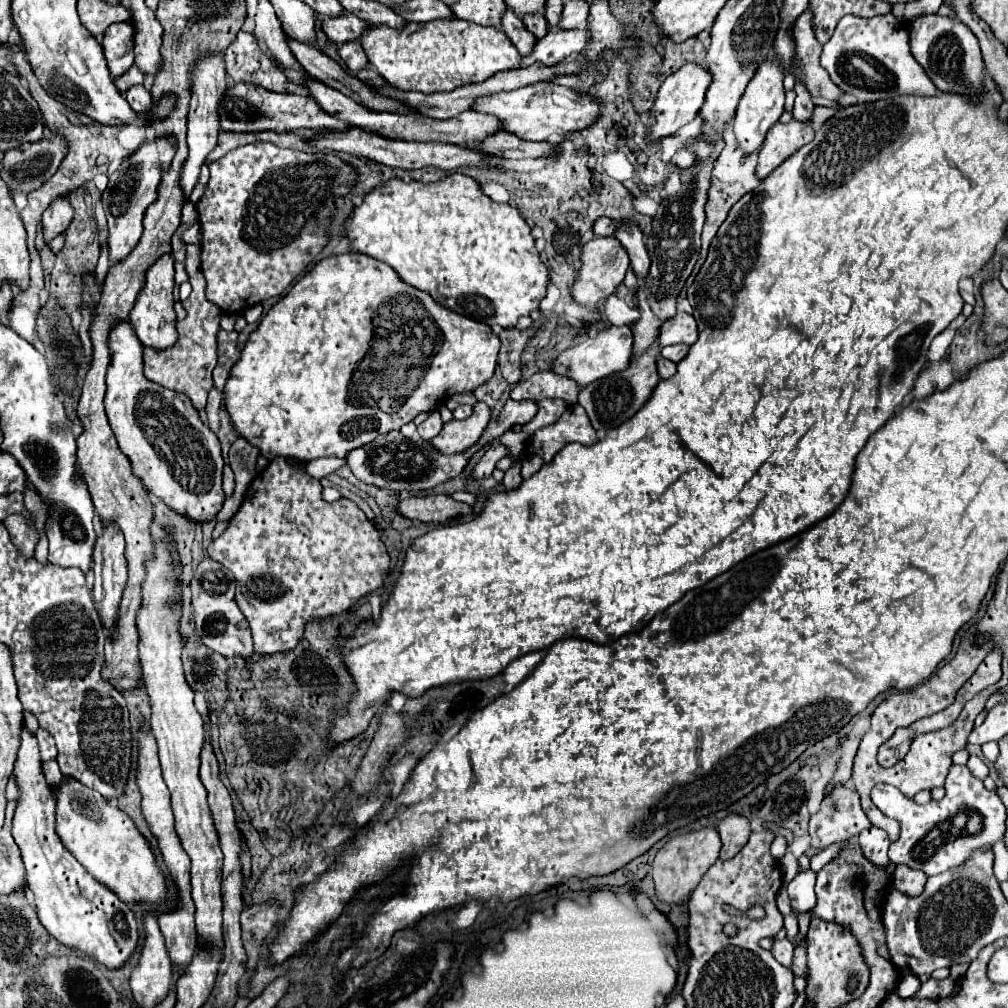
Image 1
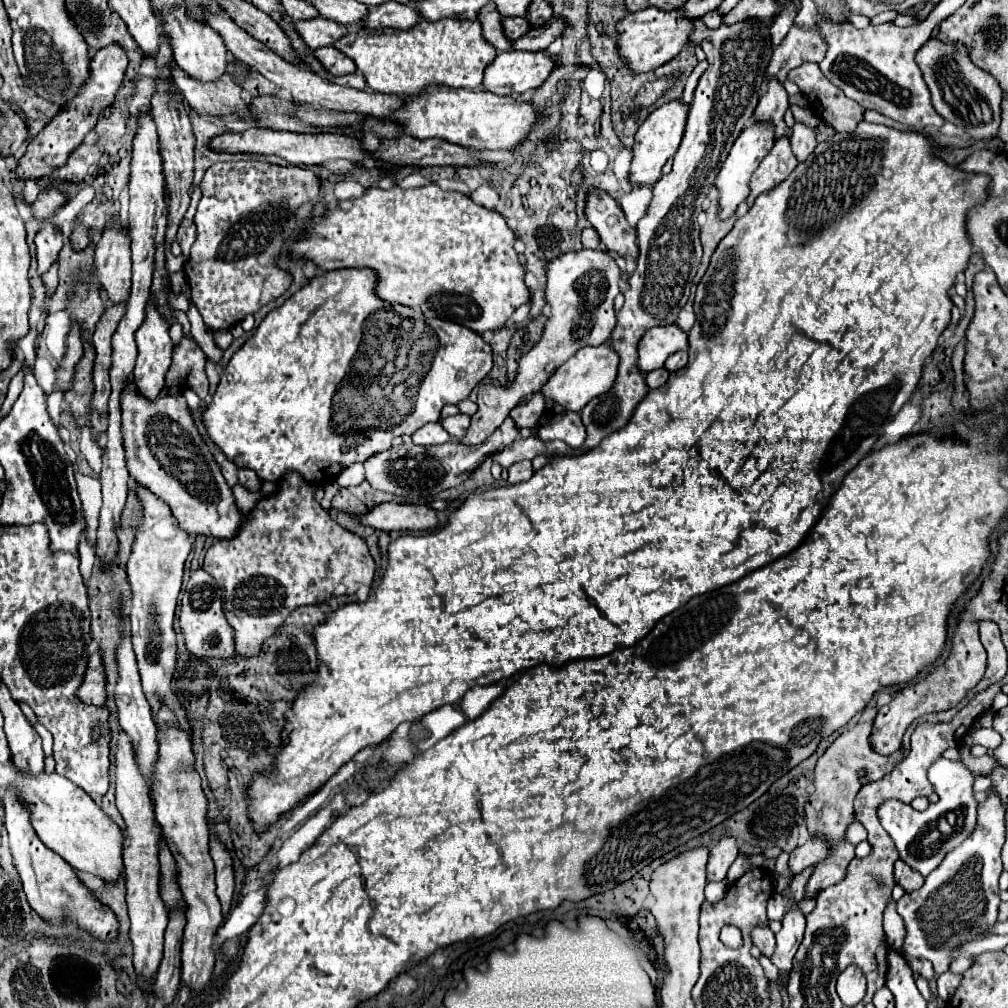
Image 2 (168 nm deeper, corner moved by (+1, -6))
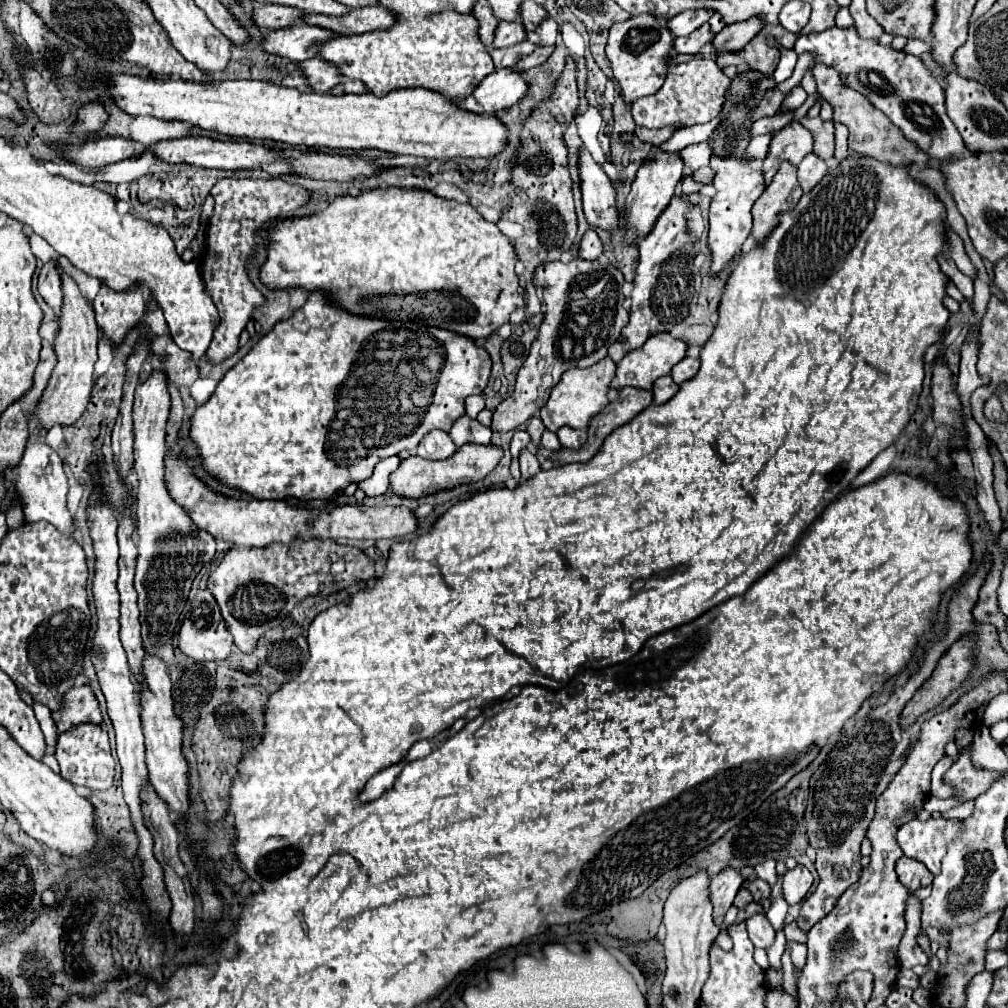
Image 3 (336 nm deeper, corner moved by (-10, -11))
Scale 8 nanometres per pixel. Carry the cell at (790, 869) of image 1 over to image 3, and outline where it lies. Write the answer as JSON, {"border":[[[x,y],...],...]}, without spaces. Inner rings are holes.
{"border":[[[774,859],[757,864],[754,871],[758,878],[767,881],[771,887],[777,882],[776,861]]]}

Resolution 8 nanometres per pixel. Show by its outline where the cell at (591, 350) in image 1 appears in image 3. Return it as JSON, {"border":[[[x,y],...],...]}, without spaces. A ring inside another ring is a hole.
{"border":[[[605,357],[605,359],[601,359],[599,363],[595,363],[593,367],[587,367],[587,369],[571,367],[561,377],[561,381],[555,385],[549,401],[541,409],[541,419],[543,419],[545,429],[557,433],[565,425],[573,427],[573,429],[587,427],[589,419],[593,415],[597,415],[603,407],[609,405],[607,391],[609,391],[609,383],[611,383],[613,377],[615,377],[615,363],[611,361],[611,357]]]}

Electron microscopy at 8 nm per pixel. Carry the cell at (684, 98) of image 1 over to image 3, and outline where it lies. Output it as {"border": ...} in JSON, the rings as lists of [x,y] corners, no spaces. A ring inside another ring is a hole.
{"border":[[[659,147],[655,149],[655,161],[641,165],[635,181],[631,183],[631,193],[627,195],[627,201],[625,201],[625,219],[627,219],[625,243],[627,245],[637,243],[653,229],[655,221],[659,219],[659,215],[665,211],[667,203],[671,201],[677,183],[681,181],[681,171],[683,171],[683,161],[681,161],[679,153],[669,155],[669,153],[663,153]]]}

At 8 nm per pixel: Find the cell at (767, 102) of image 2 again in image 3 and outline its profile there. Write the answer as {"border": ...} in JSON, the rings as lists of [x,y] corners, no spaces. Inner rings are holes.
{"border":[[[797,121],[785,125],[781,131],[773,133],[773,141],[771,141],[767,159],[761,165],[761,171],[765,175],[765,185],[771,183],[773,175],[777,173],[777,169],[783,161],[789,161],[797,167],[797,163],[811,151],[813,151],[813,135],[809,129],[805,129]]]}

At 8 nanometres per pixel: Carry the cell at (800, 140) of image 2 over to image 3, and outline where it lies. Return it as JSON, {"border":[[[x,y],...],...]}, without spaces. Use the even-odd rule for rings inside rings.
{"border":[[[809,153],[797,167],[797,179],[799,179],[799,187],[803,189],[803,193],[811,191],[811,187],[821,183],[825,175],[827,175],[827,165],[815,153]]]}

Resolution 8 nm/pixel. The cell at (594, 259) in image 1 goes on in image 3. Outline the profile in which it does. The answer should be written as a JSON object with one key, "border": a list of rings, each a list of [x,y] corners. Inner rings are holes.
{"border":[[[571,259],[569,263],[547,261],[535,269],[533,285],[545,305],[545,317],[531,353],[519,369],[519,381],[515,381],[511,397],[507,397],[493,413],[493,431],[505,433],[527,423],[533,413],[547,403],[551,389],[569,367],[585,369],[607,357],[609,345],[619,339],[621,329],[629,321],[629,313],[623,309],[623,283],[623,275],[605,259]]]}

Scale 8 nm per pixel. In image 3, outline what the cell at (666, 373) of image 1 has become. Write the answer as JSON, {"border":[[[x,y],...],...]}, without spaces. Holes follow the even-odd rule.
{"border":[[[667,375],[667,377],[659,377],[659,379],[655,381],[651,393],[653,393],[653,401],[655,401],[657,405],[663,405],[663,403],[667,403],[677,391],[679,391],[679,385]]]}

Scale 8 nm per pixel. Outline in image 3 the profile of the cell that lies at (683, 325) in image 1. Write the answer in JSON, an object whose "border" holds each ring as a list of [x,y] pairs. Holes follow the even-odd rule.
{"border":[[[655,333],[643,347],[629,351],[617,363],[617,371],[609,387],[637,387],[649,391],[659,377],[671,373],[673,365],[685,357],[685,351],[687,345],[681,339],[675,339],[669,333]]]}

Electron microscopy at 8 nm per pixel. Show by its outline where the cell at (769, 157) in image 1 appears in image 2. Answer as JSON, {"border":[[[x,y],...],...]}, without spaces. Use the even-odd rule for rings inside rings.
{"border":[[[788,136],[778,138],[772,146],[772,150],[766,154],[766,158],[760,162],[758,170],[754,172],[750,180],[750,196],[748,204],[752,206],[756,196],[770,190],[772,186],[780,184],[782,180],[788,178],[788,174],[796,168],[798,160],[792,154],[792,148],[788,146]]]}

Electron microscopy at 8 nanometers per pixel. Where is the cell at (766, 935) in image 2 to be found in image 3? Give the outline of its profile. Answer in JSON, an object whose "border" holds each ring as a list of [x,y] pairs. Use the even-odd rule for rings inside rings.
{"border":[[[755,913],[749,919],[745,919],[747,931],[749,931],[749,939],[753,941],[755,947],[767,949],[773,945],[775,941],[775,929],[771,927],[769,919],[763,913]]]}

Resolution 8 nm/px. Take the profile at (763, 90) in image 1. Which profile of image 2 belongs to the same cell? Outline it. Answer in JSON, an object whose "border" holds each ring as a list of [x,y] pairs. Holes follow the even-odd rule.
{"border":[[[754,122],[750,128],[744,128],[740,132],[740,136],[736,138],[728,158],[724,160],[722,164],[722,170],[716,178],[716,188],[720,190],[720,218],[726,220],[742,200],[748,198],[750,194],[750,178],[754,174],[754,170],[758,168],[758,164],[762,162],[762,158],[770,152],[774,144],[774,138],[772,138],[772,126],[768,126],[768,122]]]}

